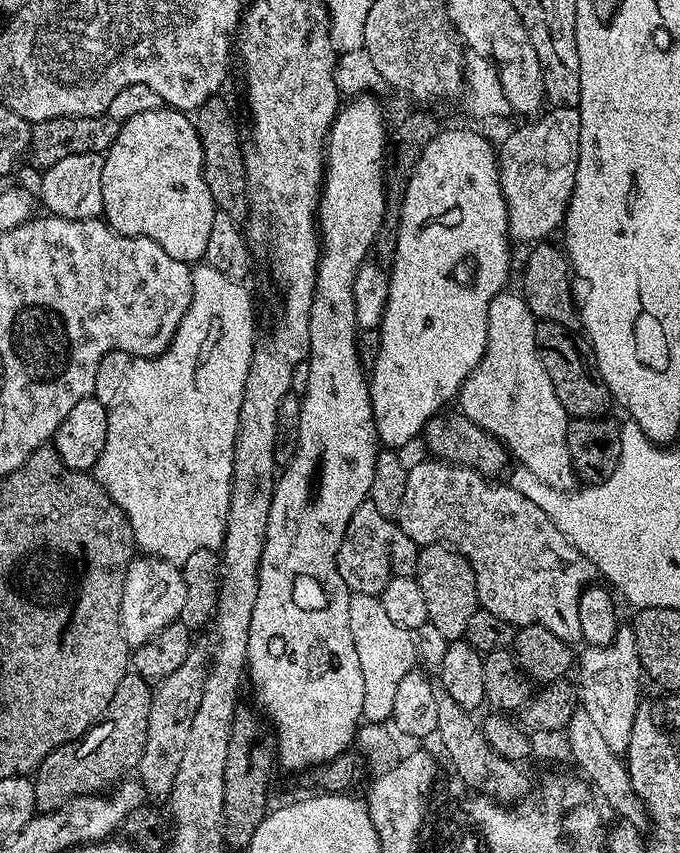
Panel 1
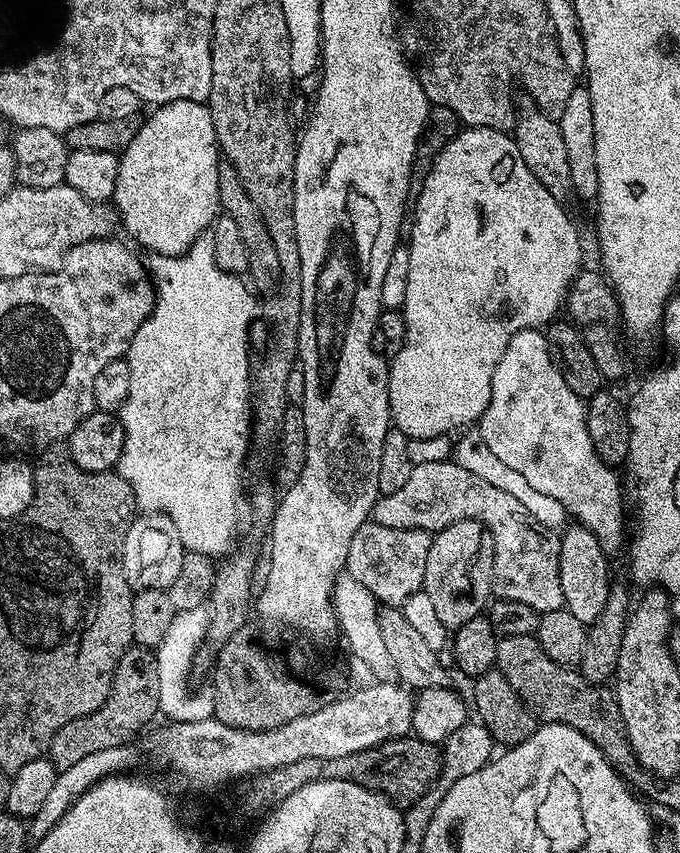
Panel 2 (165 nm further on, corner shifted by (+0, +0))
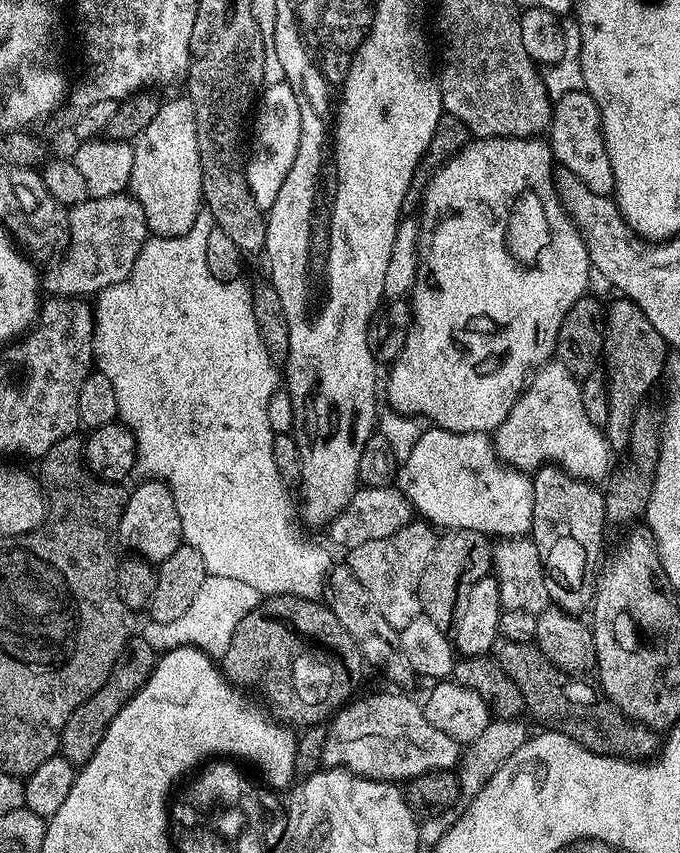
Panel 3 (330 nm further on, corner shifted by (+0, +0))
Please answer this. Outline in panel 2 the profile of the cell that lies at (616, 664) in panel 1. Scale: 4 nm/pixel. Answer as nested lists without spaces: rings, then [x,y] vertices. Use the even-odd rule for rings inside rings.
[[[524,328],[506,346],[506,354],[494,370],[494,382],[490,390],[490,402],[478,421],[478,435],[490,446],[490,451],[510,470],[518,470],[538,494],[550,494],[562,502],[565,513],[575,523],[588,528],[596,536],[605,554],[619,550],[624,542],[624,496],[620,493],[620,484],[616,481],[613,465],[602,462],[590,442],[586,430],[585,401],[566,386],[558,366],[548,353],[548,337],[535,328]]]

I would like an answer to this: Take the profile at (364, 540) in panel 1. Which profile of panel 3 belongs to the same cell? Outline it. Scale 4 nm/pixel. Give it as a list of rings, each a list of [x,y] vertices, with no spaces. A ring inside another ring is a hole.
[[[428,522],[420,524],[405,523],[402,530],[390,534],[390,538],[374,538],[370,542],[362,542],[362,546],[351,549],[347,553],[346,564],[353,574],[366,586],[369,594],[384,609],[390,626],[398,630],[410,626],[414,618],[422,614],[422,581],[432,554],[436,551],[437,533]]]

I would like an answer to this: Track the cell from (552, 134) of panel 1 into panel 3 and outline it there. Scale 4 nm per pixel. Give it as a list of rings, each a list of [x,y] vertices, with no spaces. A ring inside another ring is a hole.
[[[569,90],[555,101],[550,129],[550,143],[555,163],[569,168],[575,176],[582,178],[582,182],[586,182],[590,190],[608,194],[615,189],[616,182],[610,164],[610,154],[604,145],[603,130],[598,102],[594,102],[589,92]]]

